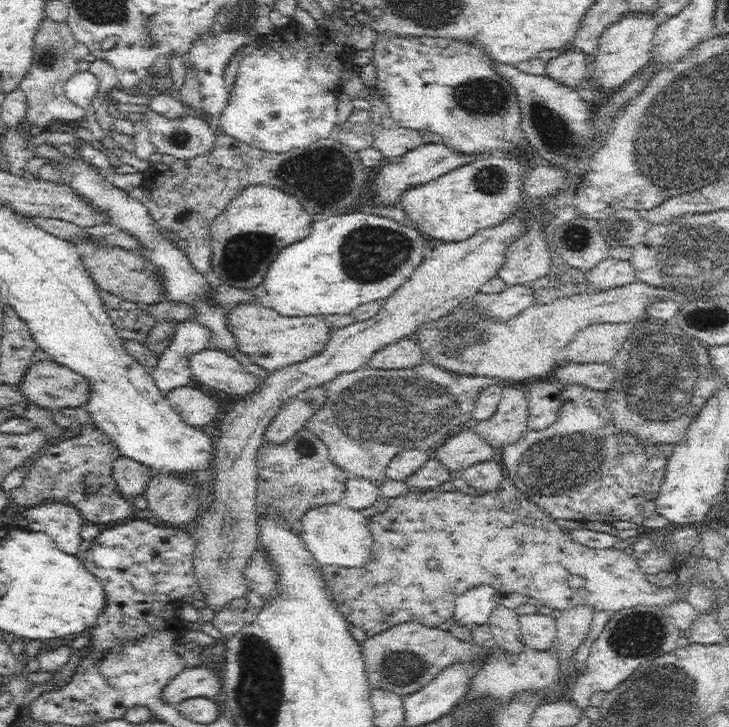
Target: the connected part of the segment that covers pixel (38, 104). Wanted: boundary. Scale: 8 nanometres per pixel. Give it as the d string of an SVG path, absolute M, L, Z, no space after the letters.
M44 16L34 36L33 64L19 84L20 91L27 97L26 116L21 123L30 122L34 126L48 127L51 123L65 120L80 120L85 110L79 108L65 96L65 84L75 73L78 61L71 53L75 39L66 20L56 22Z

